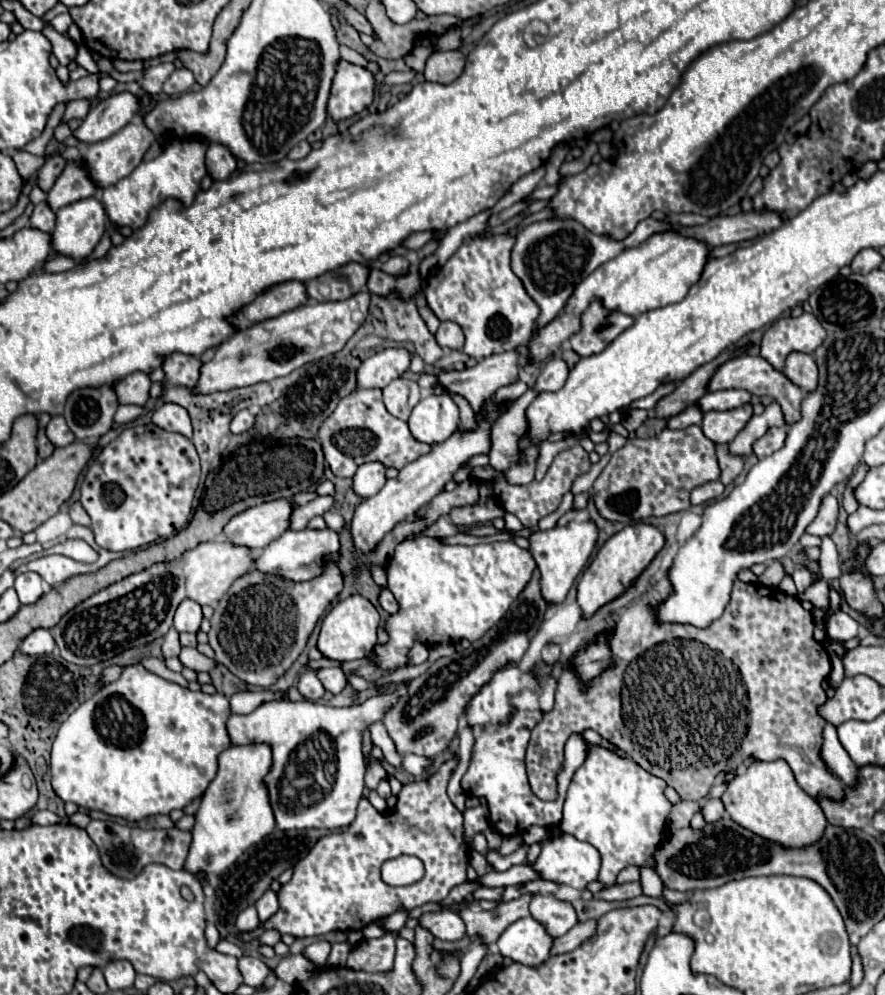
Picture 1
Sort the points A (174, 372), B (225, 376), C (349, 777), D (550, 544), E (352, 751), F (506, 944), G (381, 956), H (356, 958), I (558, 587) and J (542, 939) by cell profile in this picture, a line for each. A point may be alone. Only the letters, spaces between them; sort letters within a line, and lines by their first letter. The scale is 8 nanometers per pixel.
A
B
C E
D I
F J
G H

